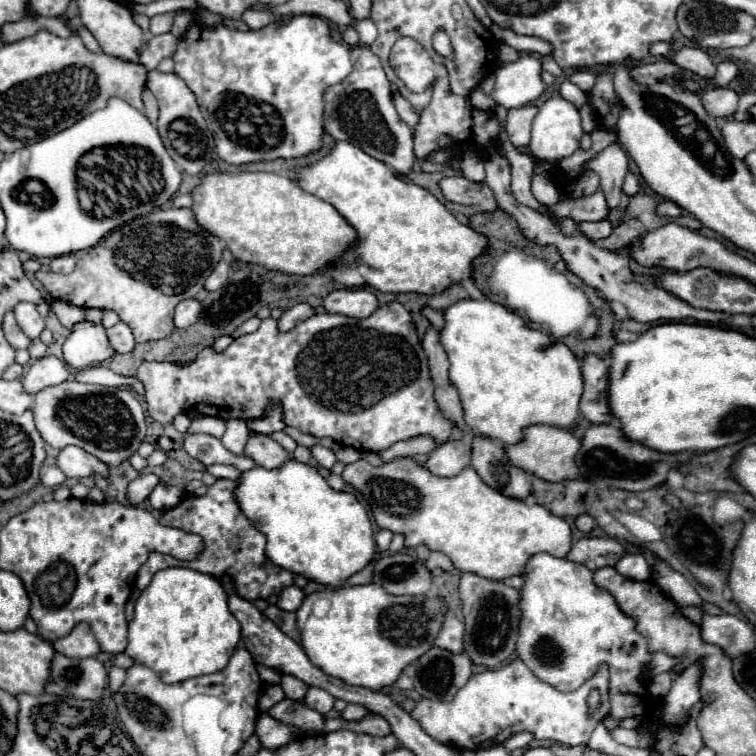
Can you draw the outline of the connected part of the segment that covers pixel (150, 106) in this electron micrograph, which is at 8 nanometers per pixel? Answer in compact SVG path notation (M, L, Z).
M146 88L144 94L142 94L142 98L144 98L144 106L146 106L146 116L148 116L148 120L150 120L152 124L156 124L156 120L158 120L158 102L156 102L156 96Z

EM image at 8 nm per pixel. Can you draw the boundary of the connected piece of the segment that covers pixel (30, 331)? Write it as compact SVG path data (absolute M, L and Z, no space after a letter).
M20 302L16 308L14 308L14 314L16 314L16 322L18 326L22 328L22 332L28 336L28 338L38 338L40 332L46 328L44 324L44 318L38 314L36 306L30 304L30 302Z

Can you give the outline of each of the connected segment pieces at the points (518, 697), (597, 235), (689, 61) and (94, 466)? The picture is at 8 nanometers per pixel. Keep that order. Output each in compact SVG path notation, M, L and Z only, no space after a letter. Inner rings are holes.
M514 660L498 670L484 670L474 674L452 702L418 700L410 716L434 740L450 744L458 750L480 750L504 744L512 734L532 732L536 738L562 742L564 746L586 744L598 722L610 712L608 702L608 670L602 666L596 676L586 680L574 692L558 692L550 684L538 680L522 660ZM592 690L600 692L600 706L590 714L588 696Z
M608 220L600 222L583 222L578 225L578 229L595 241L608 237L612 232L612 225Z
M682 48L676 56L674 56L674 62L684 68L684 70L690 70L694 72L696 76L708 80L708 78L714 78L716 74L716 64L710 60L710 56L700 50L700 48Z
M78 446L62 448L56 460L58 460L58 468L62 468L62 472L66 472L66 476L88 478L88 476L100 474L100 476L108 478L110 466L104 464L102 460L98 460L96 456L90 456L86 450L82 450Z

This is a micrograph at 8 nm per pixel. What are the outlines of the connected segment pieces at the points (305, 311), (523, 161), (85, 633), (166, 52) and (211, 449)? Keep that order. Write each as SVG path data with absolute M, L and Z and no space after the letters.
M300 302L300 304L288 308L288 310L282 314L282 318L278 320L278 328L280 328L282 332L286 332L286 330L294 328L298 322L310 318L312 314L314 314L314 308L312 308L308 302Z
M496 106L496 108L494 108L494 114L498 116L498 122L500 122L500 126L502 126L502 130L500 130L500 142L502 142L502 152L504 152L506 160L510 162L510 168L512 168L512 194L514 194L514 198L516 198L520 204L530 206L530 208L534 208L536 212L542 212L542 214L550 216L552 220L556 220L556 216L550 214L548 206L540 204L540 202L534 198L534 194L530 192L530 178L532 178L534 158L532 158L530 154L518 152L518 150L510 144L510 140L508 140L508 136L506 136L506 132L504 132L504 122L506 122L508 110L502 108L502 106Z
M76 624L68 636L58 638L56 642L52 642L52 646L56 652L62 652L70 658L88 658L100 652L100 646L88 624Z
M160 34L160 36L152 36L148 40L148 48L142 52L140 62L148 68L148 70L156 70L156 66L164 60L170 58L174 54L174 48L178 48L178 38L174 34Z
M190 434L184 438L184 450L200 460L202 464L228 464L228 466L236 466L240 470L252 470L256 468L254 460L246 458L246 456L234 456L232 452L228 452L222 442L214 436L208 434Z

